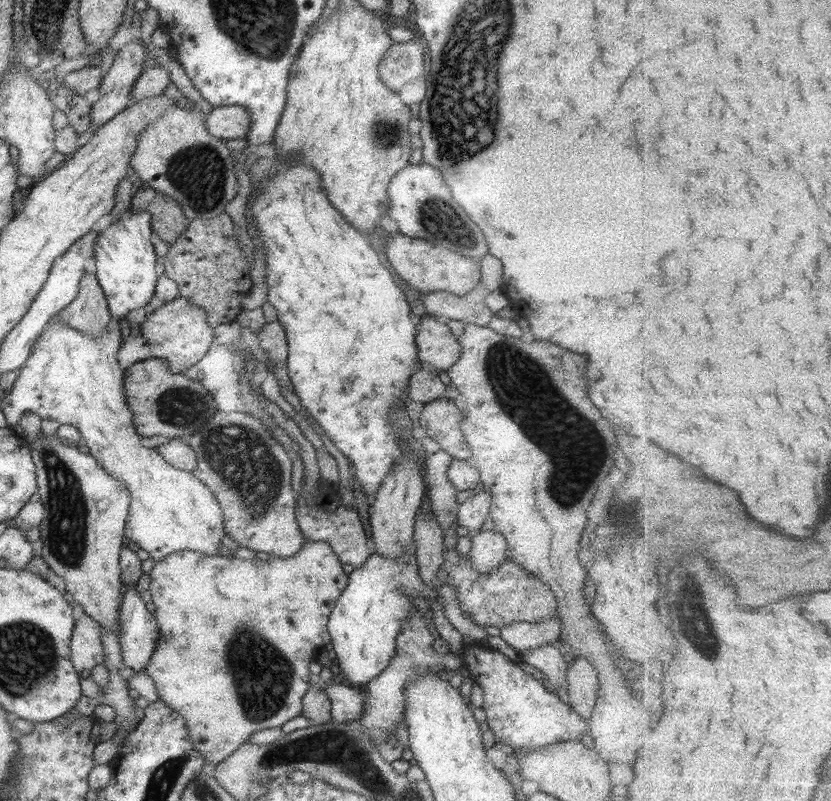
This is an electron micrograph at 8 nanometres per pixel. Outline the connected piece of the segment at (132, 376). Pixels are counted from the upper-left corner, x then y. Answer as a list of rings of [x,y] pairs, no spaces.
[[[149,357],[124,373],[124,393],[132,414],[135,432],[140,436],[186,439],[203,428],[215,414],[216,405],[209,392],[184,374],[171,373],[165,360]]]

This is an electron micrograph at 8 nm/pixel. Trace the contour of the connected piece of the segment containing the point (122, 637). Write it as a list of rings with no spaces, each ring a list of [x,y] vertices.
[[[126,584],[127,590],[122,595],[119,602],[119,616],[117,624],[119,624],[119,646],[122,650],[122,663],[124,668],[133,669],[134,674],[145,668],[149,657],[155,650],[159,637],[158,627],[155,617],[149,614],[145,608],[144,600],[141,594],[134,590],[135,585]]]

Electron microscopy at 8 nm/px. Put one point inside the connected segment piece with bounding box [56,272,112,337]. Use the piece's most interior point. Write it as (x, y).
(87, 313)

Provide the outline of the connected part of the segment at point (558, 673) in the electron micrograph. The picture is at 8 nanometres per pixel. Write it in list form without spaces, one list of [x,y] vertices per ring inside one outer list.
[[[544,644],[539,648],[523,650],[518,662],[533,666],[544,676],[544,687],[561,699],[566,698],[566,670],[569,662],[565,660],[561,648],[554,644]]]

